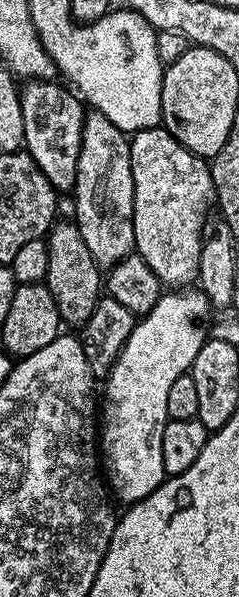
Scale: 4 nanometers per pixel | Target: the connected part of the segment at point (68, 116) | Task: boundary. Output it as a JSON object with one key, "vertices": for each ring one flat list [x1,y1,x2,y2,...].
{"vertices":[[55,80,24,81,19,91,19,99,21,120,25,120,23,145,27,153,33,156,37,168,45,172,49,184,56,191,63,192,70,191,75,184,77,160,83,139,85,106,66,85,58,86,57,83]]}

